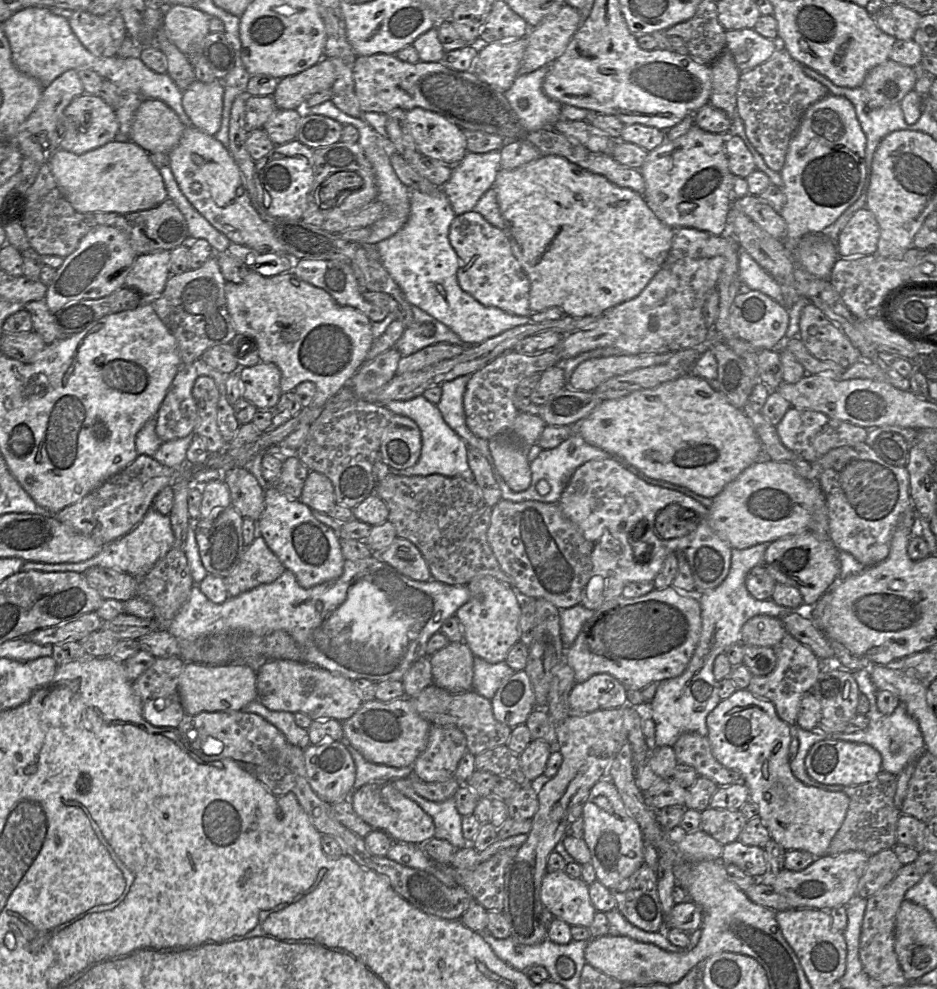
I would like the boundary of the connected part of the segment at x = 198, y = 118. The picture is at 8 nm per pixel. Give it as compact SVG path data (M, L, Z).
M194 80L182 92L182 106L192 126L214 136L222 122L224 86L222 80L212 83Z

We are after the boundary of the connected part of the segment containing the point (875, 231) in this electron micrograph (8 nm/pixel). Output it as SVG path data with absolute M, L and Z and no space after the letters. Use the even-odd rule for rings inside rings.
M865 208L857 210L837 238L838 255L842 258L876 253L880 237L879 224L874 214Z

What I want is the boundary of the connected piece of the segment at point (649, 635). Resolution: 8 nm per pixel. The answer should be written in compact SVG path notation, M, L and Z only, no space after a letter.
M676 588L653 589L650 593L626 598L620 595L603 603L585 622L574 643L566 648L566 662L574 671L576 683L597 673L608 673L627 689L642 690L651 683L680 676L687 669L697 648L702 631L701 605L698 593L690 595Z

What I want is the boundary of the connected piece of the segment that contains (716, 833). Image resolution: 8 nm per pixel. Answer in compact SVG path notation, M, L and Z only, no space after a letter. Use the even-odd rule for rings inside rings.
M708 807L701 813L701 830L723 846L738 841L748 822L740 809L727 810Z

